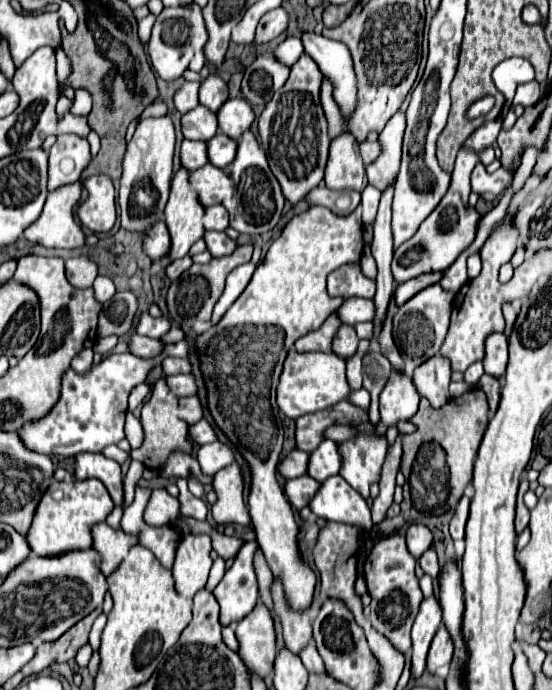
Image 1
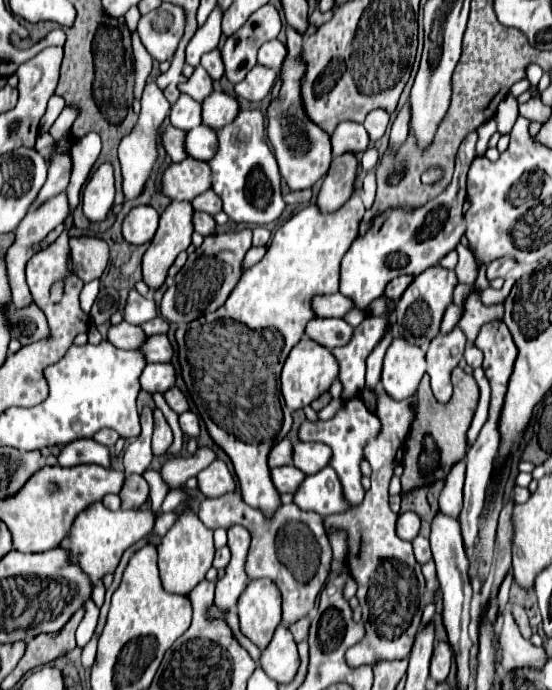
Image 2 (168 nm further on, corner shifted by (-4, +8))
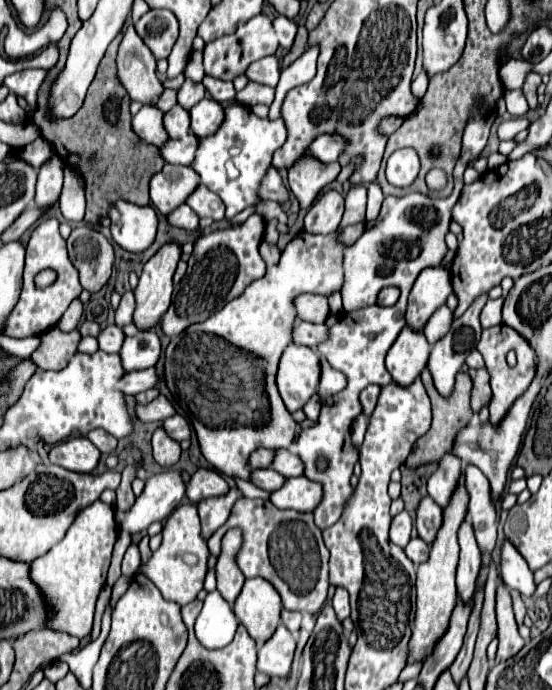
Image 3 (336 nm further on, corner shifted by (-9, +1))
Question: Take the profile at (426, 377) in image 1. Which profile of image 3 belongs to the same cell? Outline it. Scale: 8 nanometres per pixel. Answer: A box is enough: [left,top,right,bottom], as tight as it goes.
[427,296,489,396]

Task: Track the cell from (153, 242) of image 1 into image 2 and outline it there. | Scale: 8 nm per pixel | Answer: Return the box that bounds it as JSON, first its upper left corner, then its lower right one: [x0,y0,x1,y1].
[122,205,160,245]

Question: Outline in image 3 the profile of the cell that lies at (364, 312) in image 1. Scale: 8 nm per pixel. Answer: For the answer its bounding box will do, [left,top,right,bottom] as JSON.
[295,294,329,324]

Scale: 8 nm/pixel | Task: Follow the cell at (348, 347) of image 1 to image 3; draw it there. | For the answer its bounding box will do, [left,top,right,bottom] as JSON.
[293,322,329,348]

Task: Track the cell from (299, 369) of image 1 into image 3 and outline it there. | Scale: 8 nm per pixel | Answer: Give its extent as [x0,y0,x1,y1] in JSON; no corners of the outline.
[277,344,321,414]

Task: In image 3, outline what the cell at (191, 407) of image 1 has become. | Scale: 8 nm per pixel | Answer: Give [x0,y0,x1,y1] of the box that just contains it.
[137,394,177,422]

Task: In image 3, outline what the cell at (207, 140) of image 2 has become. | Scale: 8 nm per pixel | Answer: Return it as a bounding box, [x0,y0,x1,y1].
[161,134,199,166]

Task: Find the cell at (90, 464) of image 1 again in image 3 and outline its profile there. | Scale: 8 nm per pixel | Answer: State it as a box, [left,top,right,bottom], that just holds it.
[49,438,101,472]

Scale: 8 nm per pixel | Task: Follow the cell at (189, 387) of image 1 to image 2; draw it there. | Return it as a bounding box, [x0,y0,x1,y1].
[140,363,174,393]

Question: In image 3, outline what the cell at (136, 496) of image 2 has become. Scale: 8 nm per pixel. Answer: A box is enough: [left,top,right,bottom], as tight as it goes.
[115,470,185,534]

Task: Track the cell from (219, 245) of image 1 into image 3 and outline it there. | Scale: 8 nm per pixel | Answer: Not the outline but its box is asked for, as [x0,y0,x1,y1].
[167,204,199,230]

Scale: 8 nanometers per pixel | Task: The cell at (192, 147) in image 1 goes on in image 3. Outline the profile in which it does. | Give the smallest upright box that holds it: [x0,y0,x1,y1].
[133,106,169,148]

